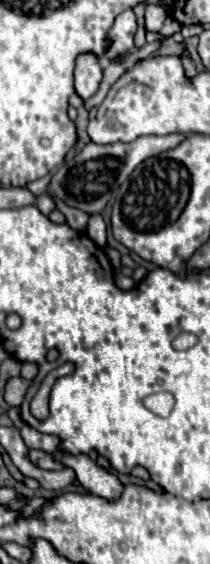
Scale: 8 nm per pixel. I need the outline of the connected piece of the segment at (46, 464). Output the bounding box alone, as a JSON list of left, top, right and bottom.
[30,450,64,470]

